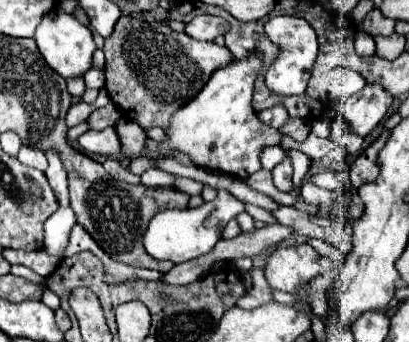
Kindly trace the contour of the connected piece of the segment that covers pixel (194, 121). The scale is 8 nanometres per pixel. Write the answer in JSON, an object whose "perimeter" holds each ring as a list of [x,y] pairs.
{"perimeter":[[[251,52],[245,60],[235,60],[213,72],[197,98],[173,114],[171,128],[167,130],[169,142],[159,144],[159,152],[169,156],[175,148],[189,154],[197,166],[233,174],[241,180],[261,170],[259,150],[263,146],[279,146],[281,143],[281,133],[261,122],[252,107],[254,82],[261,66],[263,56]]]}

